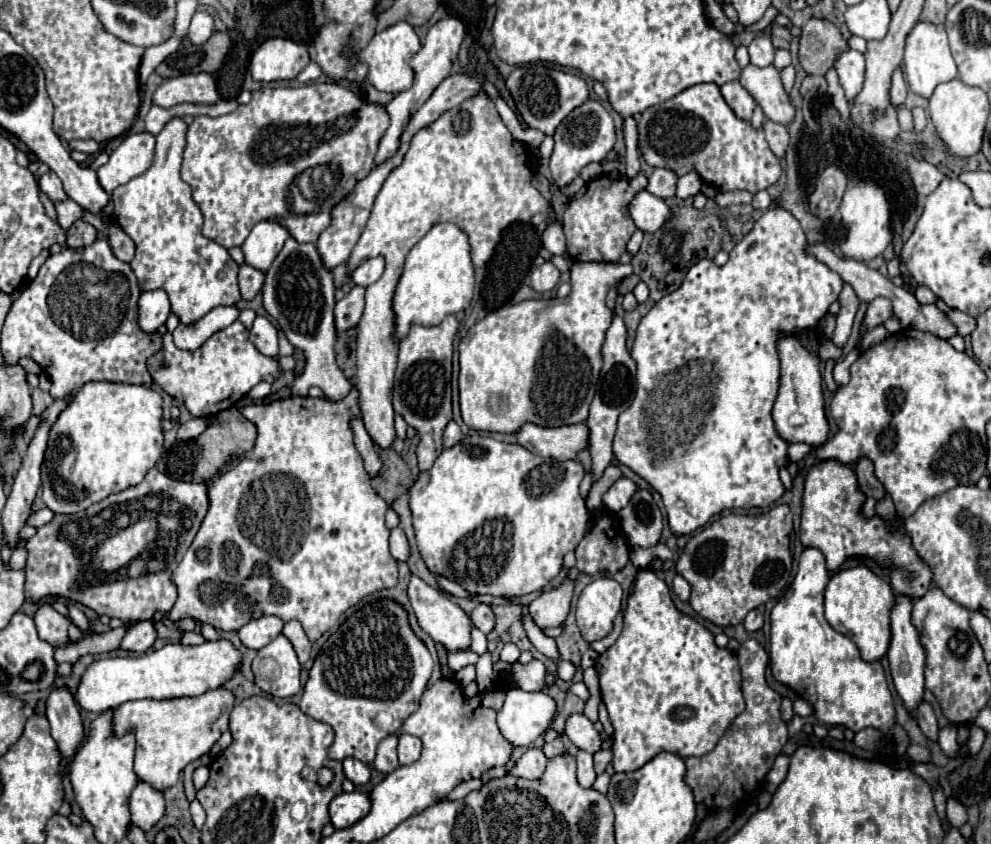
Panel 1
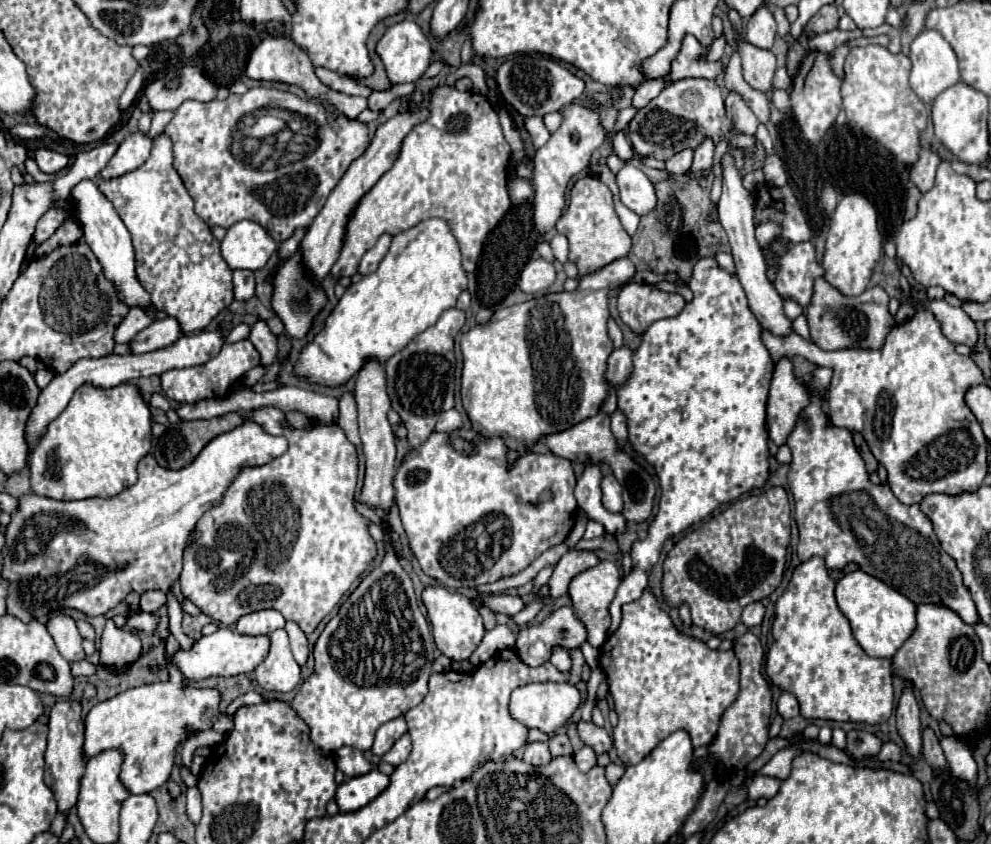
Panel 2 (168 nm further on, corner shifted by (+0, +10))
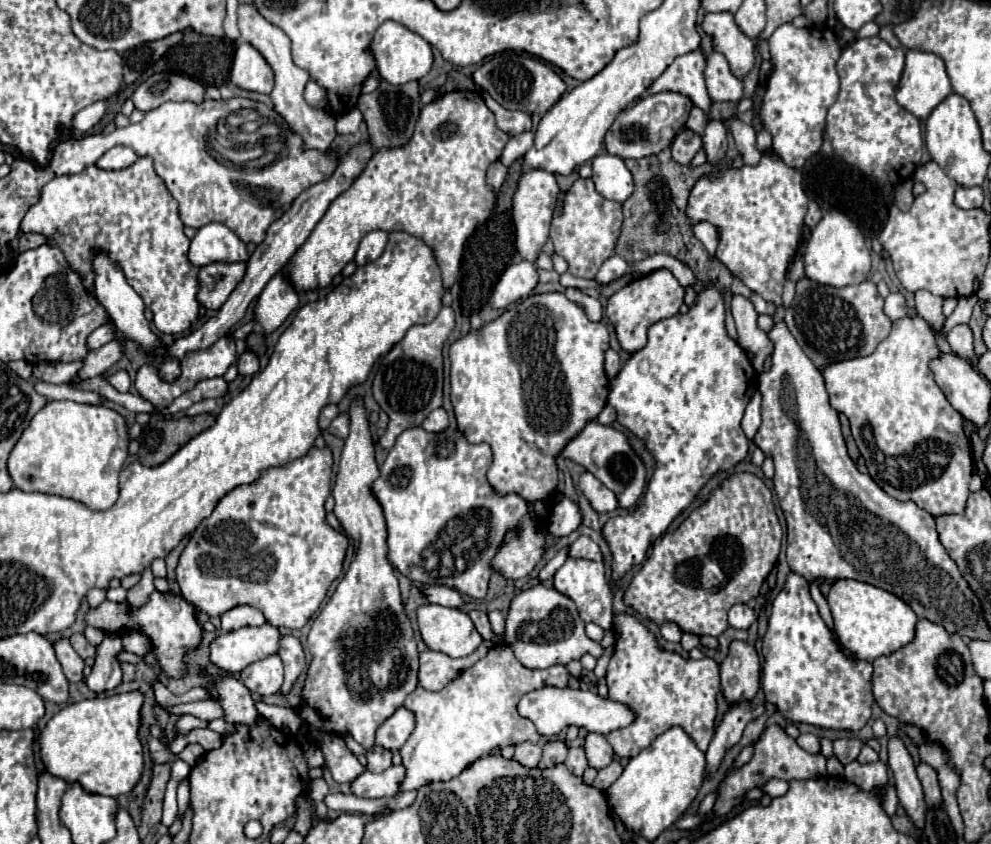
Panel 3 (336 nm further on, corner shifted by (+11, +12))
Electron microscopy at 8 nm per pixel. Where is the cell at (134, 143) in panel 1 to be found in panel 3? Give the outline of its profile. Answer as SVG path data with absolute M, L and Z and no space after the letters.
M116 145L112 149L108 149L96 163L96 167L100 169L108 169L108 171L116 171L116 169L124 169L128 165L132 165L138 159L136 151L126 147L126 145Z

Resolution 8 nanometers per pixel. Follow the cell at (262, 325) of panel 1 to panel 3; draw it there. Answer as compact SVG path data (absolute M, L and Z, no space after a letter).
M246 349L246 351L240 355L236 367L238 367L238 371L240 371L242 375L254 375L254 373L258 373L258 357L256 357L250 349Z

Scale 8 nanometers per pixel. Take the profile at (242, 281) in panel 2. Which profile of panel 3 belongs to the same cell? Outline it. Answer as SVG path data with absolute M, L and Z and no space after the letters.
M214 263L204 265L200 269L200 293L198 301L206 309L220 309L224 301L230 297L234 287L242 281L246 271L246 263Z

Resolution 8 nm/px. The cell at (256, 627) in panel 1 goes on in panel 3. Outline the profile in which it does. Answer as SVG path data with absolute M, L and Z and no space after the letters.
M238 605L222 615L222 631L224 633L236 631L236 629L248 627L248 625L264 625L264 623L266 623L264 613L250 605Z

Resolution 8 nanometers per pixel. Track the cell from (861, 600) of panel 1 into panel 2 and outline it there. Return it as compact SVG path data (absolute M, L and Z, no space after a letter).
M859 569L847 573L837 583L835 597L837 597L839 609L843 611L843 615L851 623L853 637L865 649L865 653L871 655L871 657L887 657L887 659L891 659L897 653L897 649L915 631L915 625L917 625L917 621L915 621L915 605L905 595L901 595L899 591L891 589L883 581L863 573Z

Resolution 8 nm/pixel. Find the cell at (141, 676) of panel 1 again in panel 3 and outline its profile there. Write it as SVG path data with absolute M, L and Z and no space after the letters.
M270 623L260 627L242 627L218 635L208 651L210 661L228 673L240 673L244 667L278 651L278 629Z

